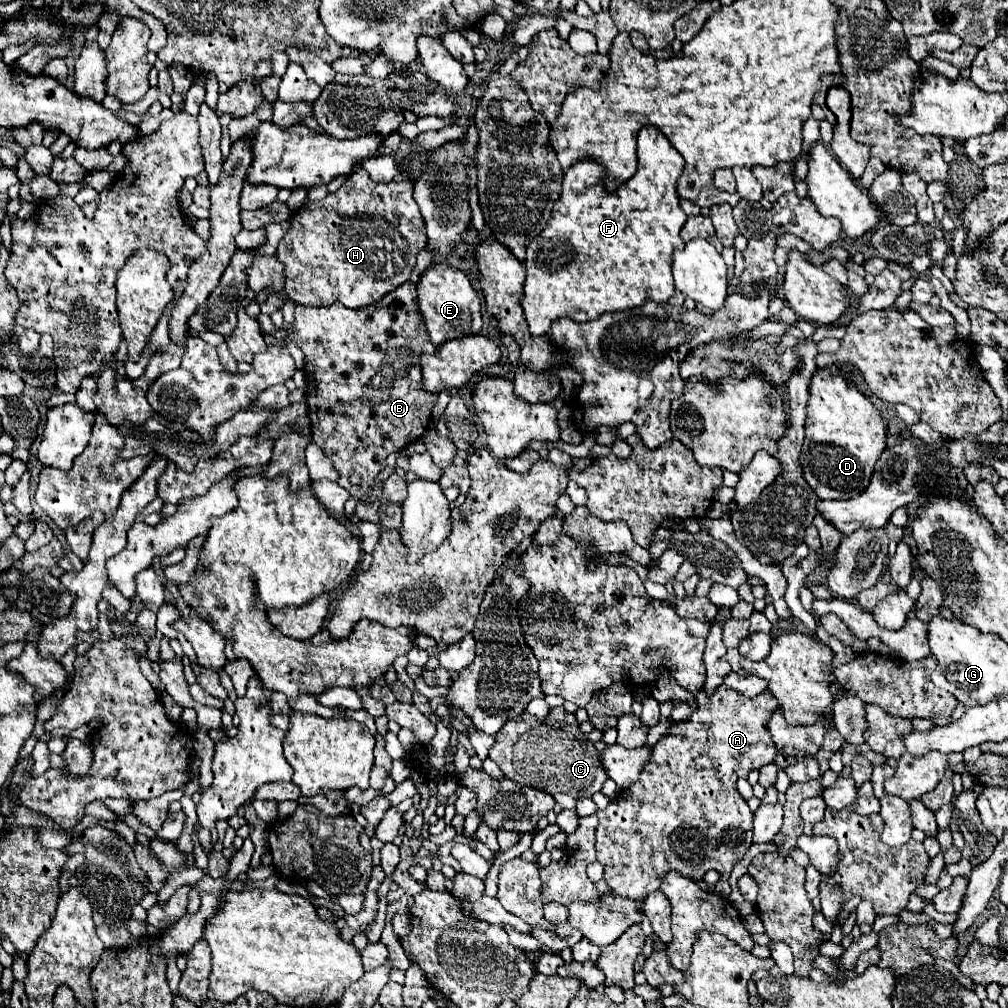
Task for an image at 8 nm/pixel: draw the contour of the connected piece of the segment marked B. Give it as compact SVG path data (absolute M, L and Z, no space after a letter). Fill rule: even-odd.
M405 281L397 291L389 291L389 295L383 295L381 301L377 301L373 307L361 307L361 309L349 309L341 303L333 303L329 307L295 307L295 321L293 329L277 329L269 315L261 313L257 317L261 331L279 339L279 341L291 341L295 343L303 355L305 355L305 401L309 407L309 419L311 419L311 433L305 435L281 435L273 445L273 457L265 465L265 475L269 479L275 479L279 475L285 475L289 479L289 489L299 491L299 487L309 487L309 471L305 465L305 445L317 443L321 451L333 461L335 469L339 471L339 485L349 489L353 497L359 497L369 487L373 487L375 477L385 467L385 459L393 451L401 451L407 445L419 441L425 431L429 429L429 417L431 409L437 401L437 395L427 393L421 385L421 367L419 357L429 349L429 353L435 351L429 337L425 335L421 315L417 311L415 303L415 285L411 281ZM351 473L361 475L361 483L355 487L349 483Z

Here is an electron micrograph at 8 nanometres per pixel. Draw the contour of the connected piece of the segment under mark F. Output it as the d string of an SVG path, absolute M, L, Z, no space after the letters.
M647 125L639 131L637 137L637 171L627 183L609 193L605 187L605 167L583 159L565 171L563 191L553 207L553 215L547 227L527 245L525 269L527 279L523 287L523 311L533 335L545 335L551 329L551 323L559 317L573 321L591 321L603 313L625 311L631 307L643 305L647 299L655 303L667 303L675 291L671 275L671 255L675 249L681 249L685 243L679 237L681 227L687 221L687 215L679 207L679 195L675 183L683 171L683 157L679 151L665 139L665 135Z

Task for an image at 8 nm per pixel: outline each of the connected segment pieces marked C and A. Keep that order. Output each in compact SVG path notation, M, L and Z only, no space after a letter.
M551 709L549 715L541 719L539 729L501 727L501 731L495 735L495 745L489 749L489 759L499 765L505 777L527 787L537 787L549 793L563 809L573 809L579 795L593 797L597 791L601 791L607 775L601 767L601 757L595 745L581 729L575 729L575 717L565 717L565 711L561 711L563 709Z
M725 685L717 687L713 695L705 695L705 689L697 691L695 701L697 707L693 709L691 719L685 723L673 723L667 737L655 743L653 757L641 771L639 781L621 791L607 809L597 811L599 827L595 833L595 849L597 861L605 865L603 879L617 895L625 895L627 899L643 901L653 889L659 889L661 879L669 871L677 871L693 881L701 881L709 869L729 877L737 861L749 851L753 811L737 793L737 779L747 777L753 769L775 759L777 749L765 723L779 703L769 691L749 699Z

